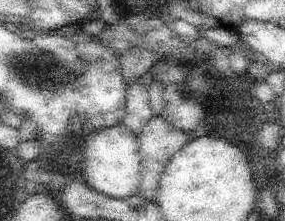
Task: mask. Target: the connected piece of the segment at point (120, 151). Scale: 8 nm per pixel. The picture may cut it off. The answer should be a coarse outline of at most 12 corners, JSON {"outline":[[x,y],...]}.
{"outline":[[124,125],[86,137],[84,181],[112,199],[140,191],[138,137]]}

